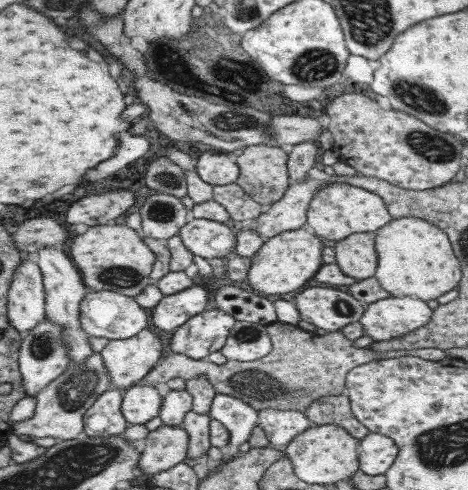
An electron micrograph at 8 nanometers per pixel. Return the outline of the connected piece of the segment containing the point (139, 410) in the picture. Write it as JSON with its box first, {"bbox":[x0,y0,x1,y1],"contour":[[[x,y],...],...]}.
{"bbox":[121,385,162,424],"contour":[[[133,385],[122,391],[121,415],[131,424],[143,424],[159,414],[162,397],[149,385]]]}

